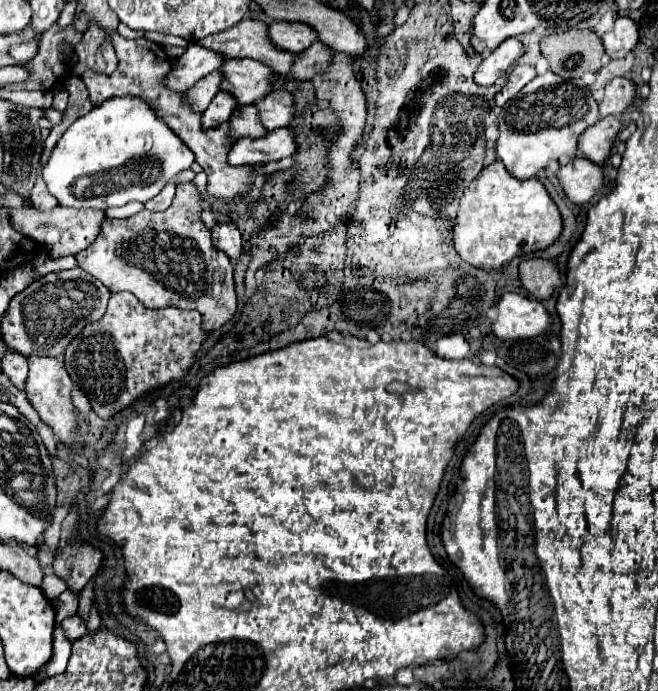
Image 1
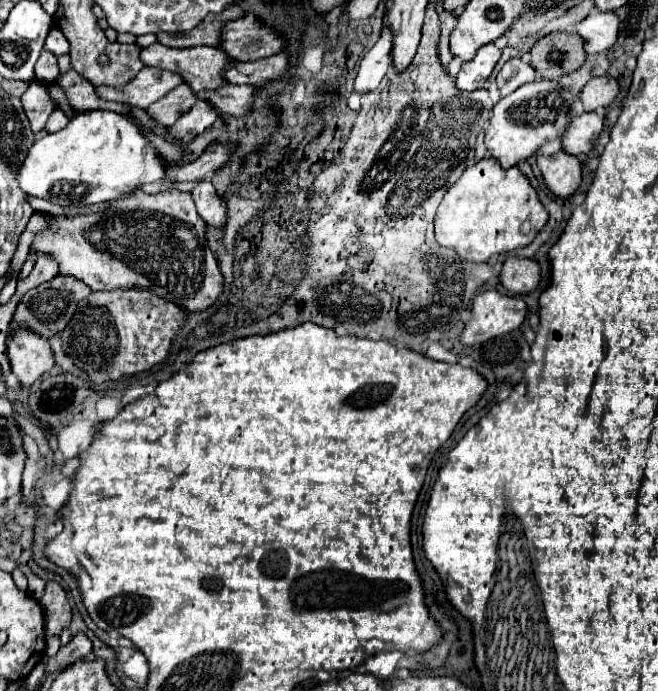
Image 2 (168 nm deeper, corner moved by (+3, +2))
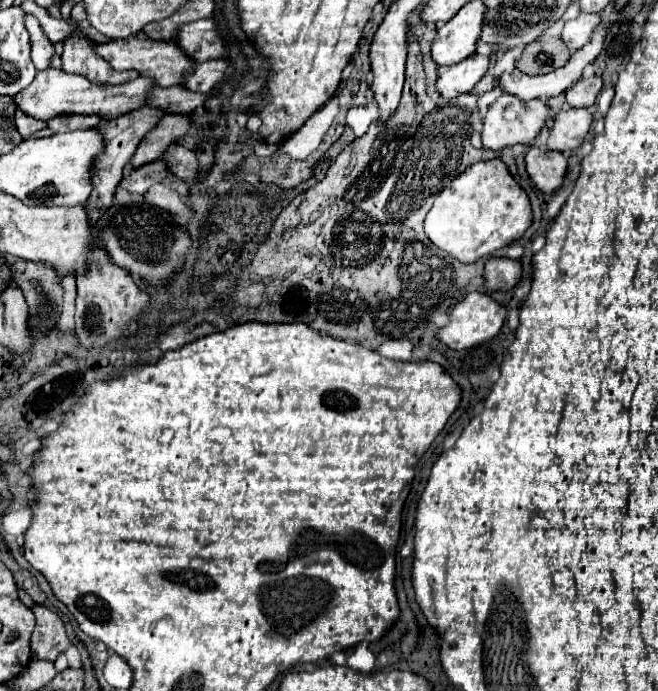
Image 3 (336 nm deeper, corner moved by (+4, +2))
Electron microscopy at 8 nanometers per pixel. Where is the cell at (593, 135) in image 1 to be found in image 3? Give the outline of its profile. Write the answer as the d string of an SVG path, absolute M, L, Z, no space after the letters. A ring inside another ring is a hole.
M569 108L555 114L547 146L557 152L573 152L579 148L591 128L593 116L587 108Z

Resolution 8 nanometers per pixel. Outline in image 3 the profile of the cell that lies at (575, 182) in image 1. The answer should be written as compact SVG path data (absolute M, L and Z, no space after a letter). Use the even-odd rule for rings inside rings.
M535 146L525 156L525 168L541 192L555 194L567 174L567 158L555 150Z

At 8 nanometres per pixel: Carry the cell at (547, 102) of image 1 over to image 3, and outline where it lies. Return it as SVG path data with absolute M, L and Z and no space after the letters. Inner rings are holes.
M499 96L487 110L485 122L483 122L483 148L499 152L507 146L515 144L529 144L537 138L537 134L547 126L547 120L551 116L551 108L543 100L519 100L517 96Z

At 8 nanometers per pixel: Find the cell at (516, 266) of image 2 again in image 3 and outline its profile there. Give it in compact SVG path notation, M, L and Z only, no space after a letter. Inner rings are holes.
M491 258L485 264L485 286L489 290L513 290L523 278L523 266L513 258Z

